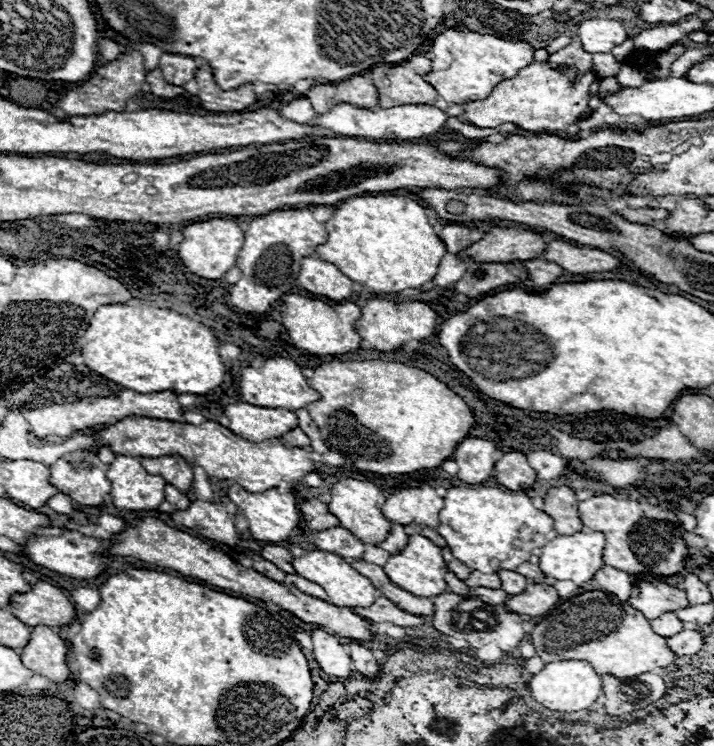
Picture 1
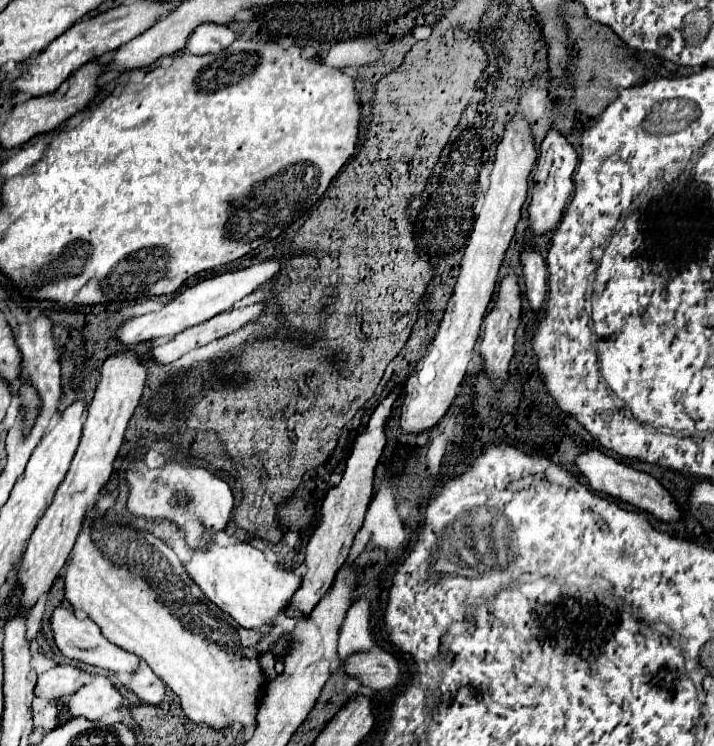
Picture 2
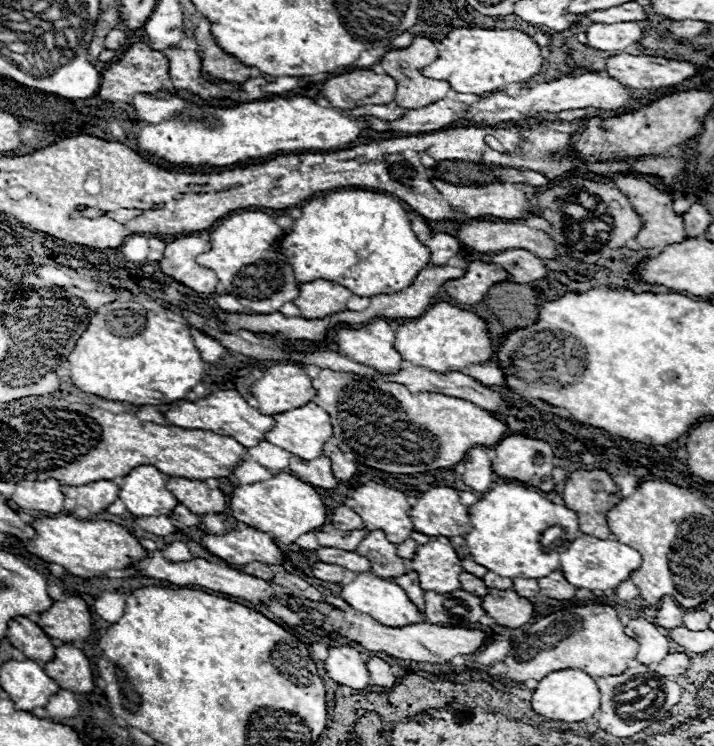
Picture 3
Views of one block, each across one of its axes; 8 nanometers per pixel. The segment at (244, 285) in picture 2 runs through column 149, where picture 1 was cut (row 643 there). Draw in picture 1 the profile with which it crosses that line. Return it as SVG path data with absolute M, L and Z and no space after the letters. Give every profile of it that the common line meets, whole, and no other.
M314 630L312 642L314 642L314 658L326 674L336 678L350 678L352 674L350 654L346 652L344 644L338 642L336 636L326 634L324 630Z

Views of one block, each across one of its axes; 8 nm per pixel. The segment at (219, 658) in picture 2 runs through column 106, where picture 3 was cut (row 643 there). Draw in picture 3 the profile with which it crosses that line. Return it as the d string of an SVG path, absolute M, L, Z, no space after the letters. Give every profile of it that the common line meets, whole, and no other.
M586 604L568 610L554 612L538 618L520 638L514 640L512 650L504 656L508 664L508 678L526 682L526 678L542 680L546 674L564 668L576 668L588 672L592 678L618 676L636 664L640 644L626 636L624 624L616 610L608 604Z

